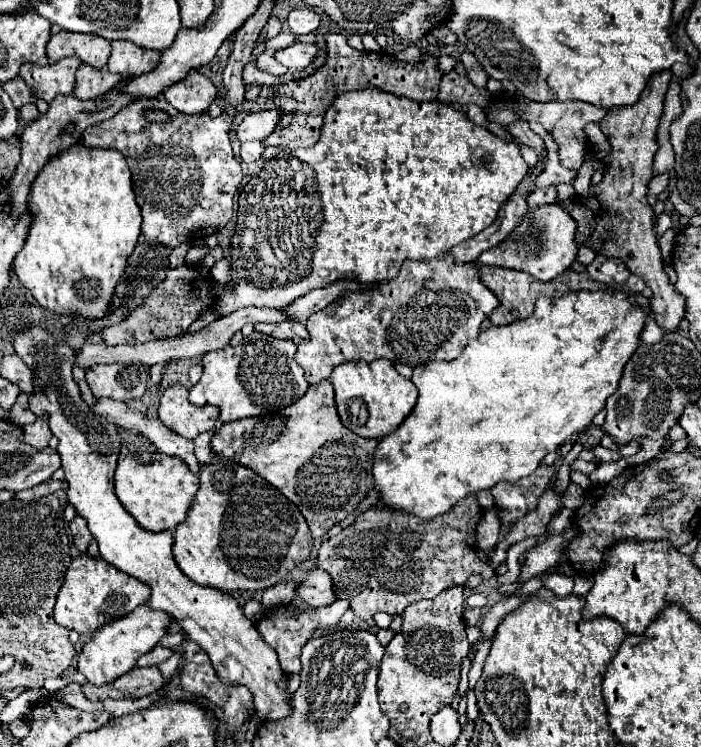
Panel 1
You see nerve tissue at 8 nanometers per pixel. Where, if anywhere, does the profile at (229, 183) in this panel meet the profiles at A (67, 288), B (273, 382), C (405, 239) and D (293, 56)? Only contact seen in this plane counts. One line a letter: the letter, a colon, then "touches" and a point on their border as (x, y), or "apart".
A: touches (131, 177)
B: apart
C: touches (236, 197)
D: apart

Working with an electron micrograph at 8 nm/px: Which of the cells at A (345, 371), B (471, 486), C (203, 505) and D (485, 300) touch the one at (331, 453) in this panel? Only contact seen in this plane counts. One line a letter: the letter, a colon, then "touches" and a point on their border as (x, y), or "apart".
A: touches (340, 419)
B: touches (373, 464)
C: touches (274, 488)
D: touches (319, 382)

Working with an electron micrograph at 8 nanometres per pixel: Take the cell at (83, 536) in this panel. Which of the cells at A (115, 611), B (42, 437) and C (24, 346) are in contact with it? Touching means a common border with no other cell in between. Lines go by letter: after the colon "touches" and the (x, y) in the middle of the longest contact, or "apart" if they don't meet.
A: touches (90, 556)
B: apart
C: touches (90, 532)

